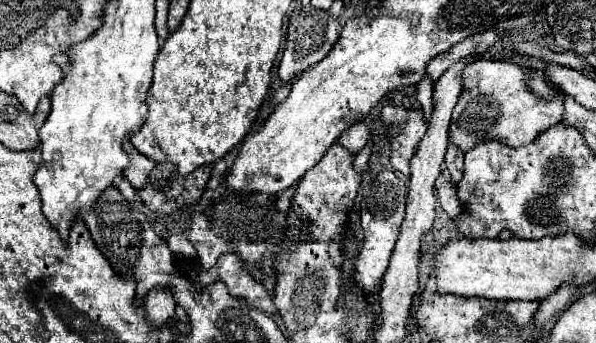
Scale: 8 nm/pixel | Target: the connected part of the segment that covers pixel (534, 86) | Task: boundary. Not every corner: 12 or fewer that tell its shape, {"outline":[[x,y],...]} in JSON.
{"outline":[[538,69],[530,71],[530,89],[544,99],[552,99],[552,91],[544,73]]}

